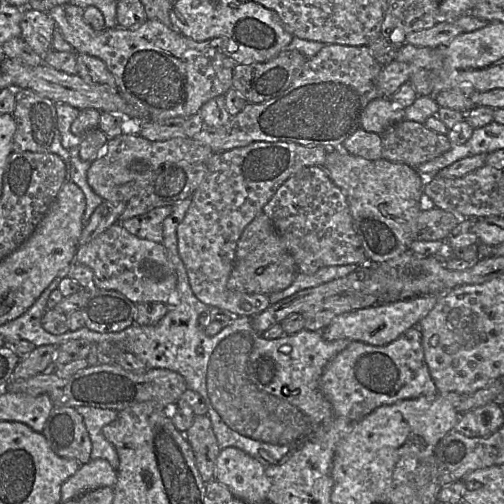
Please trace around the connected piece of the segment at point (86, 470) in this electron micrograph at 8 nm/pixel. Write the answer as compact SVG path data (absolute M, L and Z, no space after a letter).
M105 459L90 460L69 477L61 488L61 503L102 487L114 488L117 470Z

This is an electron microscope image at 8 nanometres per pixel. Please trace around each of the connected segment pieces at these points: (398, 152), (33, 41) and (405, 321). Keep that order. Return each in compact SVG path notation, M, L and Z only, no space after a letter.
M402 120L381 134L382 158L416 168L451 148L446 135L427 129L418 122Z
M22 8L21 38L41 57L52 49L56 24L48 13Z
M420 295L390 303L379 303L369 308L346 312L335 317L322 330L322 337L327 341L348 339L371 346L385 346L407 330L416 327L428 315L438 301L435 295Z

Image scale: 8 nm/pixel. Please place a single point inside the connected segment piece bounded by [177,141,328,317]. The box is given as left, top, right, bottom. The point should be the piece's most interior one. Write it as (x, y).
(239, 182)

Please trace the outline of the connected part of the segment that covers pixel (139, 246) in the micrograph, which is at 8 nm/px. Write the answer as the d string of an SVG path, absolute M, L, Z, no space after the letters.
M118 222L76 251L75 261L93 270L93 285L115 290L135 304L161 302L168 308L179 304L176 271L169 261L163 243L138 238Z

